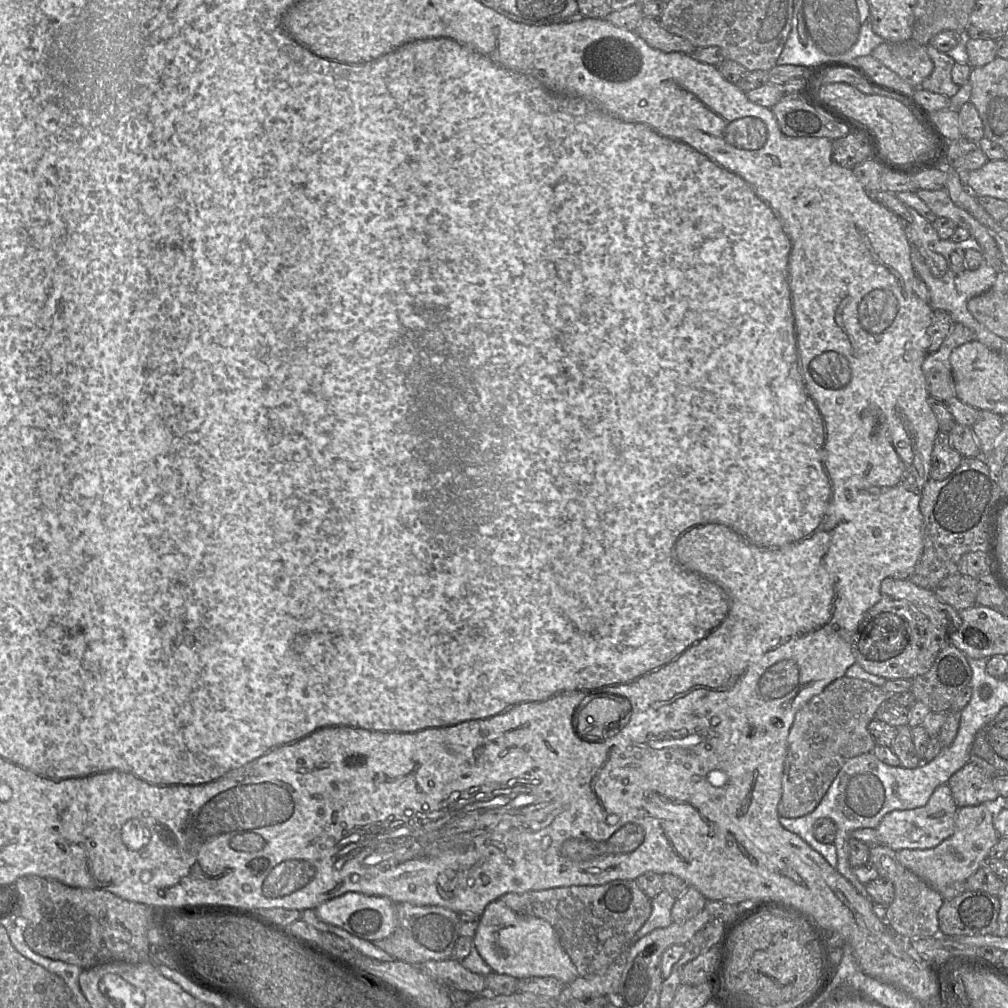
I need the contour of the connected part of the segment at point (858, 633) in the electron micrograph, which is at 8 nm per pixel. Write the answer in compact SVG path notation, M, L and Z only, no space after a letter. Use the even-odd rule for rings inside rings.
M886 578L880 584L880 599L869 608L852 636L852 653L866 672L886 680L908 679L926 673L940 649L961 625L959 611L940 600L933 589L926 589L908 579Z

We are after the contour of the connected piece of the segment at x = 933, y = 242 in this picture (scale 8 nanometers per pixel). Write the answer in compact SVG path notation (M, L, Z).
M909 208L909 212L913 222L913 246L914 241L918 240L923 247L941 254L945 258L949 256L948 253L950 248L966 248L970 246L974 249L979 249L979 244L972 237L959 243L953 242L950 239L941 239L931 222L922 217L913 208Z

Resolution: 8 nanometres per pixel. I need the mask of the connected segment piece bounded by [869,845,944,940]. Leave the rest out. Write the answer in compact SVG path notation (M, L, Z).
M871 846L869 860L876 866L879 876L889 879L895 888L894 901L886 908L886 923L889 927L904 940L938 937L938 912L944 903L941 894L906 869L897 860L896 852L887 846Z

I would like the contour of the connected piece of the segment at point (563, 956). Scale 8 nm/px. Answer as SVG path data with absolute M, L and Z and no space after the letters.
M495 900L485 908L473 937L473 944L482 959L498 974L516 979L551 976L565 985L579 976L550 923L541 918L519 915L501 900Z

